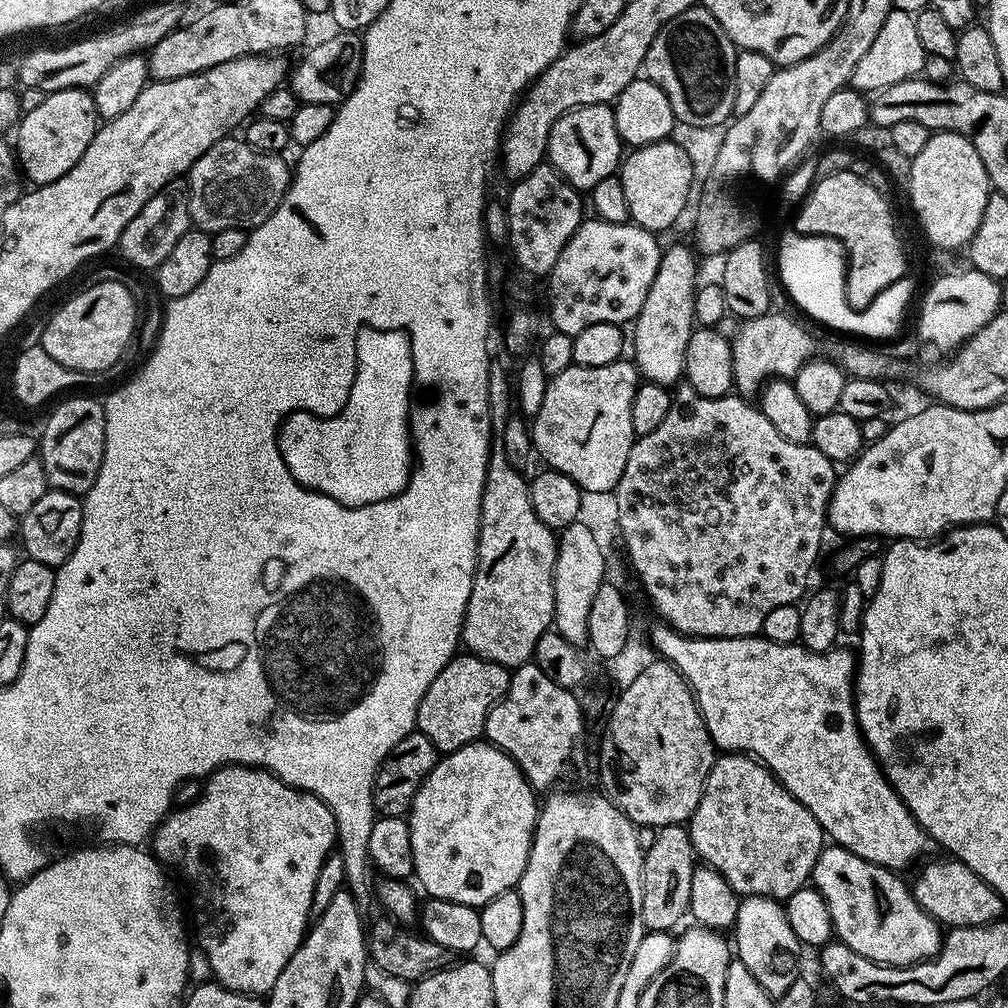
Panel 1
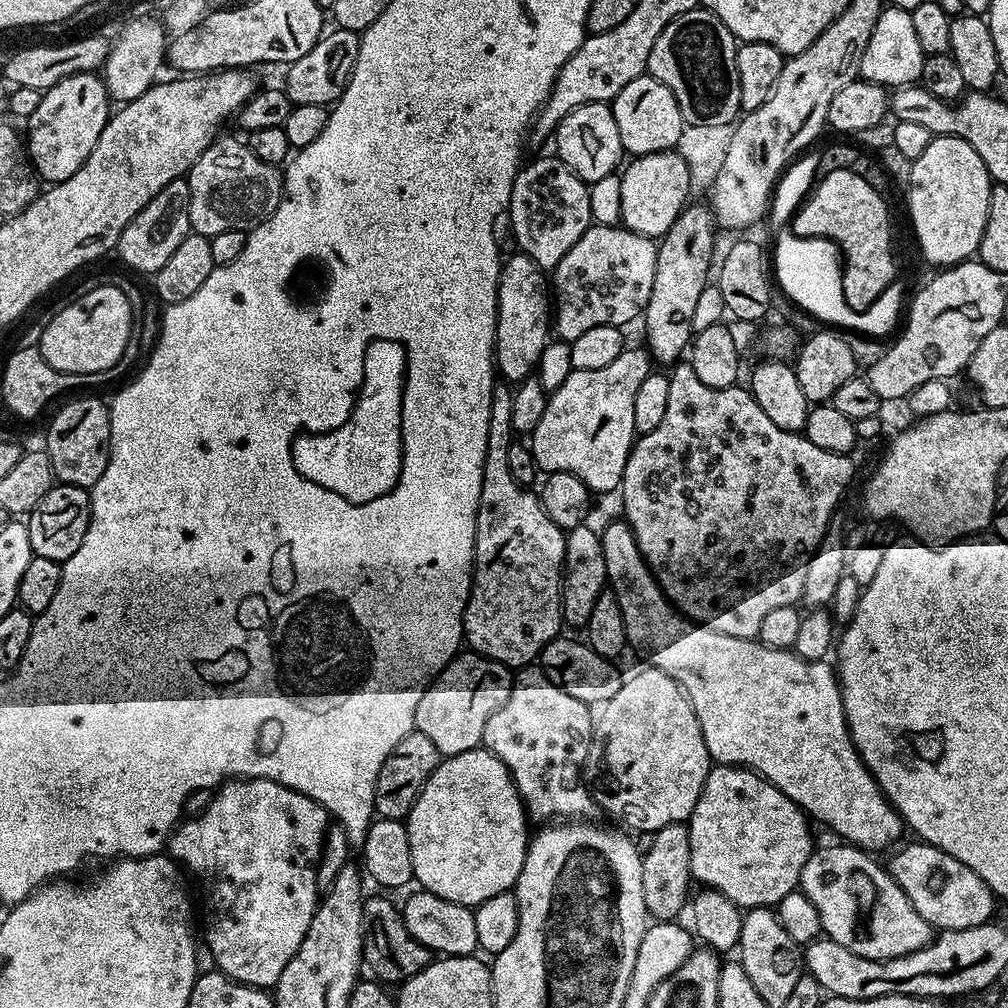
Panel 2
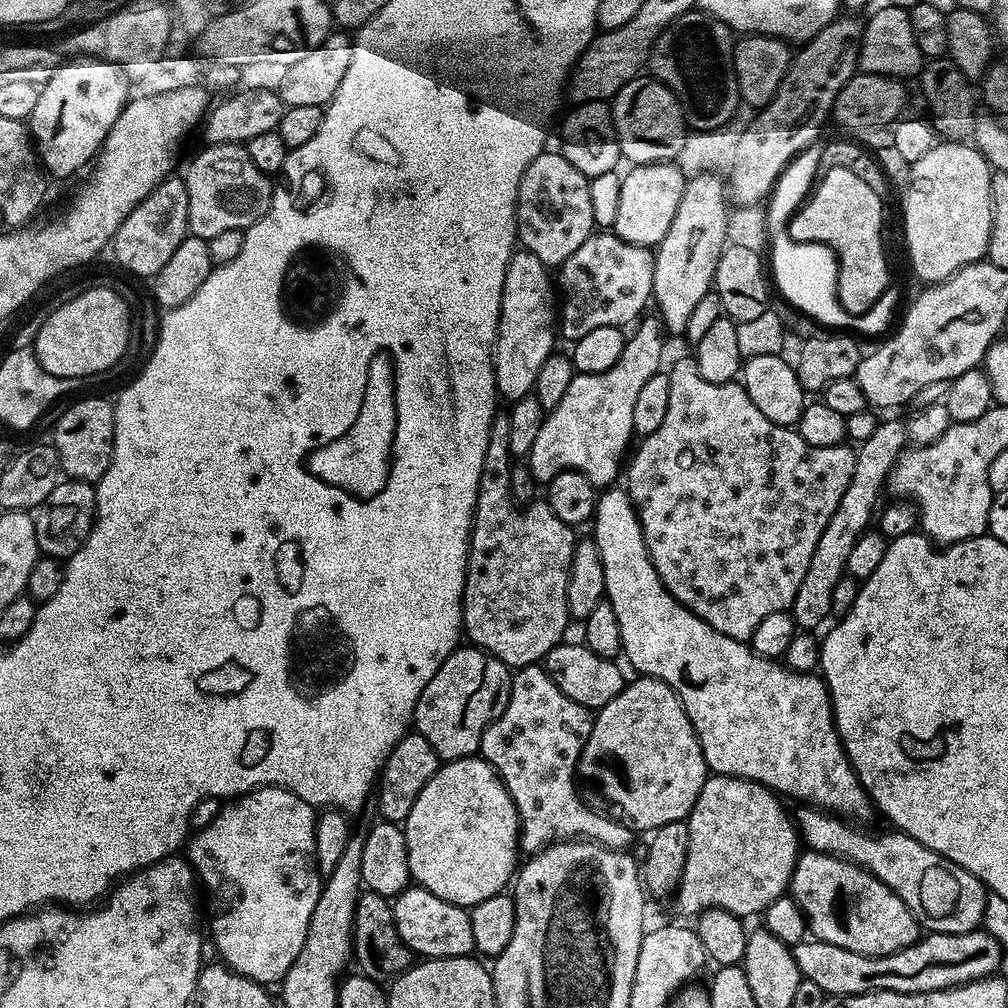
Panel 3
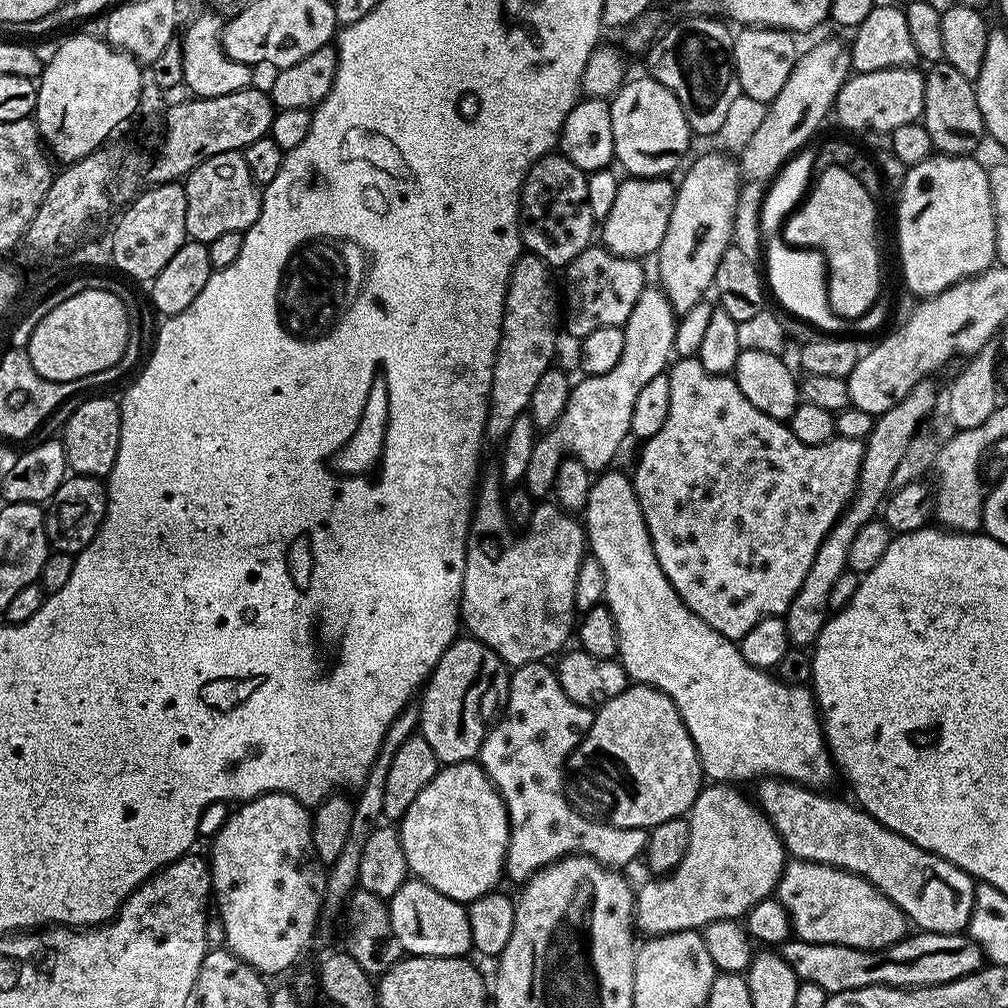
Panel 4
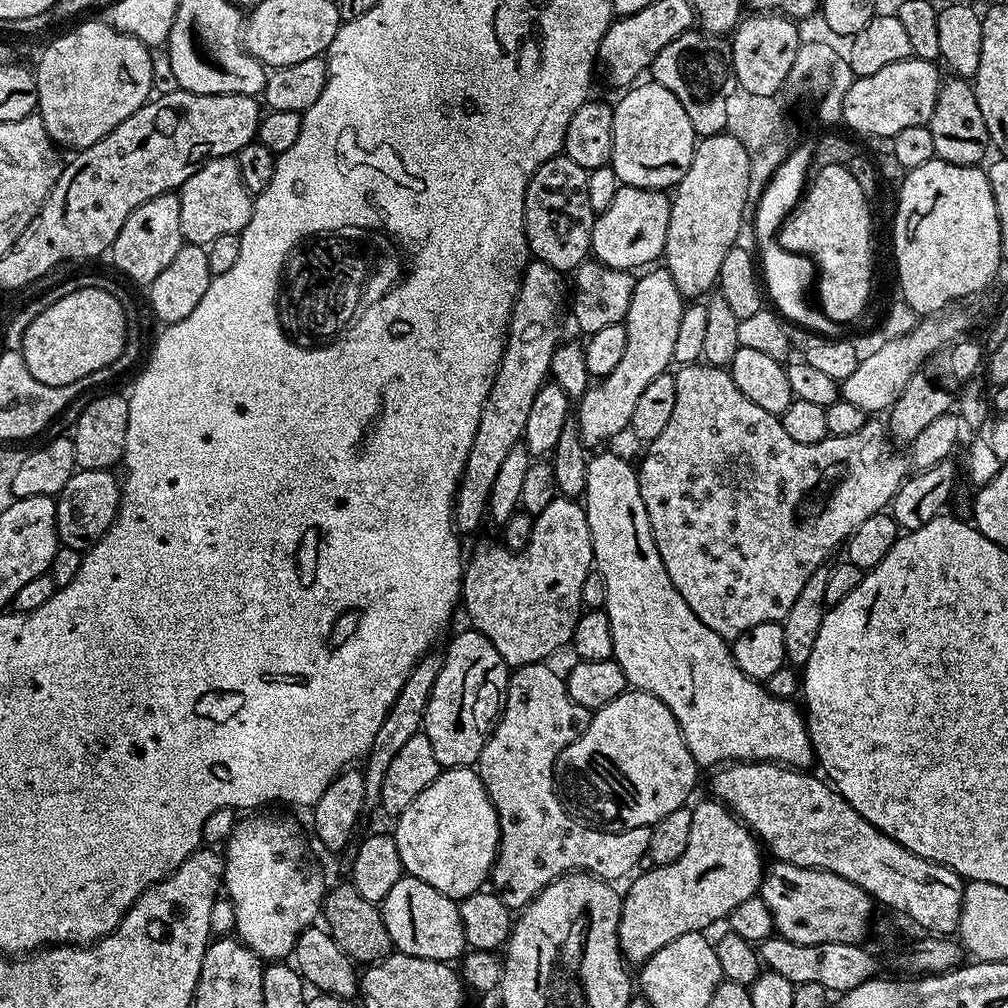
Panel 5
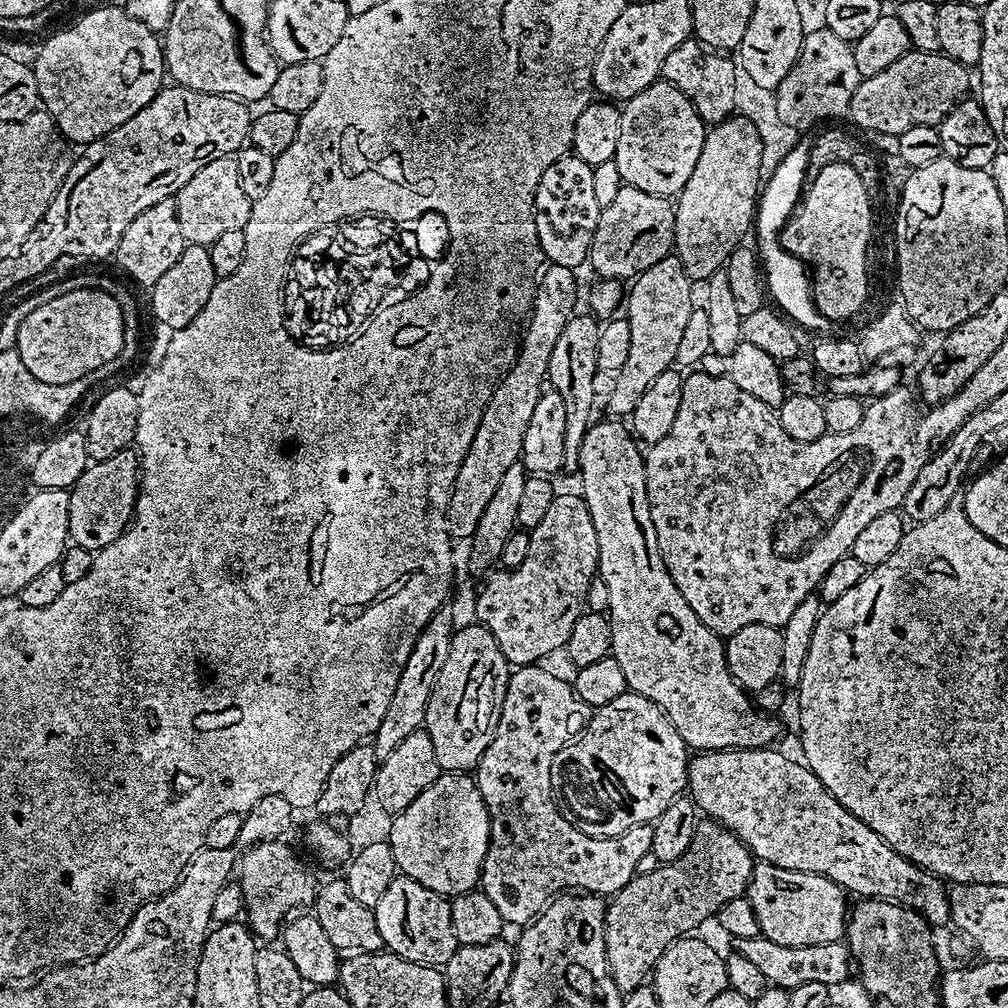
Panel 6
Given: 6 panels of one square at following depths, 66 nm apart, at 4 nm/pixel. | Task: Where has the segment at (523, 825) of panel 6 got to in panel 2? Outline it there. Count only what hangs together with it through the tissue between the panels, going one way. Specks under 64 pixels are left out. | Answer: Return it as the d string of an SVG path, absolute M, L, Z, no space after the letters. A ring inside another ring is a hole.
M539 670L515 673L510 698L486 722L483 747L501 760L512 775L529 821L552 822L555 816L596 822L602 813L587 787L582 786L584 759L588 757L594 712L589 705L570 698Z

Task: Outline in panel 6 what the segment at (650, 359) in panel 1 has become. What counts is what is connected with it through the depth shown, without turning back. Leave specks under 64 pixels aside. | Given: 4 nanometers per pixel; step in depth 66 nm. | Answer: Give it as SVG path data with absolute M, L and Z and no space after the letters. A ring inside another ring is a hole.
M729 118L707 129L690 182L686 182L674 200L674 255L693 281L707 281L709 276L721 271L733 250L741 247L743 235L753 227L762 191L759 178L762 150L759 132L746 119Z

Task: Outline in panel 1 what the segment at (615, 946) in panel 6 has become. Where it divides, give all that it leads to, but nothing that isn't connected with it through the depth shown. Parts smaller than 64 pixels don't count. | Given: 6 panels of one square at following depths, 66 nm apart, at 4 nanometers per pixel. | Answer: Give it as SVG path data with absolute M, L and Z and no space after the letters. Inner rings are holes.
M742 752L717 755L714 766L706 778L706 786L691 820L687 821L688 837L693 853L700 856L707 867L717 871L735 890L737 897L769 896L772 900L786 901L794 890L811 881L814 862L826 846L824 828L798 803L785 788L773 786L768 792L770 773L754 756Z

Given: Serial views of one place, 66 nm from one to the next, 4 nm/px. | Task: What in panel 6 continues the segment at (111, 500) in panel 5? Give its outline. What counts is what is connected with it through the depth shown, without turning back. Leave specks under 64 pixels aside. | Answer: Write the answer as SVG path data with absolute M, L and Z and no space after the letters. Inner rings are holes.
M125 450L114 454L114 458L106 458L89 463L87 470L74 482L68 492L70 502L70 526L68 527L68 538L72 544L88 548L92 553L110 546L120 537L132 522L132 515L136 509L136 496L140 493L140 457L135 451Z

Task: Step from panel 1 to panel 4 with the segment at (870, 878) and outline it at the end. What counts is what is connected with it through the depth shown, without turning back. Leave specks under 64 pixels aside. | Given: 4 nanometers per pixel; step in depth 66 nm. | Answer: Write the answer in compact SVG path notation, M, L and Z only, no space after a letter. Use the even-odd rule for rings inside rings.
M789 859L784 865L779 882L776 883L774 896L775 899L780 900L782 906L786 906L786 910L790 914L790 922L792 923L792 931L795 939L805 940L811 944L841 944L842 946L850 946L851 948L871 948L873 950L879 950L882 948L889 948L891 944L898 943L899 940L903 940L910 932L910 921L901 908L894 902L890 902L890 898L886 898L886 894L882 894L878 891L870 881L864 880L861 876L854 875L853 872L847 872L841 868L835 868L834 866L819 864L813 860Z

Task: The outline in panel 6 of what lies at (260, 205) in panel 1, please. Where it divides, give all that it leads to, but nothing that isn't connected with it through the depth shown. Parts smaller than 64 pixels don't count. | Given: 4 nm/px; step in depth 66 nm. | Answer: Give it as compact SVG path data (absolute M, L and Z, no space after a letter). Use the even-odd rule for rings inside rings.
M235 155L214 158L206 162L176 192L176 217L178 230L182 230L185 245L202 244L210 245L214 238L219 238L230 230L244 230L246 222L252 213L254 201L246 198L242 186L238 183L238 166Z

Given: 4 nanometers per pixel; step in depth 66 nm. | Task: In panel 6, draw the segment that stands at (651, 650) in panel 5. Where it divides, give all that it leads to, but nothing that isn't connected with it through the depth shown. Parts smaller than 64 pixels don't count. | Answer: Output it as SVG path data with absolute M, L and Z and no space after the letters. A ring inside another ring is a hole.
M597 419L589 427L586 438L582 442L578 477L580 476L580 484L584 487L582 495L590 510L590 518L594 518L594 534L598 534L598 558L600 559L598 575L602 578L602 582L606 582L606 590L610 593L610 602L606 613L612 627L610 655L616 659L618 666L622 666L622 674L626 674L629 689L637 692L642 698L650 698L650 702L657 704L666 714L666 718L670 718L674 730L678 730L678 734L682 734L682 738L689 749L696 752L717 752L727 748L767 748L775 745L777 743L775 741L776 735L780 732L780 724L776 721L777 717L760 711L756 707L753 697L736 683L736 679L730 674L726 662L725 641L701 622L698 614L694 614L694 610L690 610L690 602L686 602L686 598L682 598L678 586L674 586L674 578L670 578L670 574L666 570L666 562L662 562L662 554L658 550L658 538L654 534L654 522L650 522L650 502L646 498L646 474L644 473L644 458L641 449L638 447L637 441L630 435L629 429L625 425L624 428L620 425L623 423L619 419L607 419Z

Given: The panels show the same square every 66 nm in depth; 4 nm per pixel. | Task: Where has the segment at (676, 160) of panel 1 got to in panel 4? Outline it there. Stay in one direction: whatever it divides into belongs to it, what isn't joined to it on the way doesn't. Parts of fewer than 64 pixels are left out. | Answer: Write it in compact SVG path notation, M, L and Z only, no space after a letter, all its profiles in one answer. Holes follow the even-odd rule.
M658 176L621 179L614 206L610 206L610 214L602 222L603 247L616 256L633 258L651 257L659 252L675 197L676 184L671 179Z

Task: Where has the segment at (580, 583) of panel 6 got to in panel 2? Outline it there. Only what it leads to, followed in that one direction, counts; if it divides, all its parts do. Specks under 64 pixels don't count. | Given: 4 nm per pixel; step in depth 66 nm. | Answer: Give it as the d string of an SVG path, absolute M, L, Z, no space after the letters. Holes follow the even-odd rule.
M496 382L492 385L492 401L490 402L490 422L486 430L486 458L482 466L482 494L478 498L478 514L476 515L476 558L472 569L472 593L468 595L468 605L464 611L464 640L473 653L481 656L489 656L491 660L497 660L506 665L510 670L520 670L537 659L540 651L551 640L561 635L560 616L562 617L562 577L564 574L564 555L566 554L566 542L564 541L565 529L554 526L550 522L550 516L546 510L542 510L542 502L535 491L521 488L518 482L510 474L510 461L506 458L510 455L510 446L514 442L512 423L510 422L510 406L512 405L513 389L507 383Z

